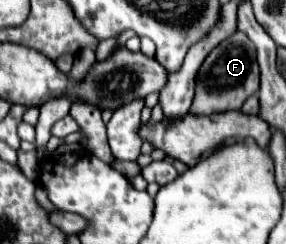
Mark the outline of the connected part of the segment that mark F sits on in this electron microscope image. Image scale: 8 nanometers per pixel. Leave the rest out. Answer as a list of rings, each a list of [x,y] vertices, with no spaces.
[[[234,32],[230,38],[220,42],[210,52],[210,56],[202,62],[202,66],[196,74],[196,94],[194,94],[194,102],[190,106],[190,114],[212,116],[218,112],[240,110],[240,108],[244,114],[258,114],[260,102],[258,102],[258,96],[252,96],[258,92],[258,78],[260,78],[258,62],[256,62],[256,50],[254,50],[252,42],[246,38],[246,34]]]

